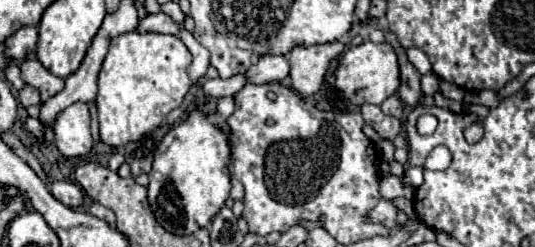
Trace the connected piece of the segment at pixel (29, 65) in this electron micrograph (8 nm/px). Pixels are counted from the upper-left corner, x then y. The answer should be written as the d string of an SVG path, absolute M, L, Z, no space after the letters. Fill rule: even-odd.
M37 58L23 60L19 68L21 68L23 82L39 90L41 104L45 104L51 96L55 96L57 92L61 92L63 86L65 86L65 80L59 78L59 76L53 76L47 68L43 68L43 64Z

